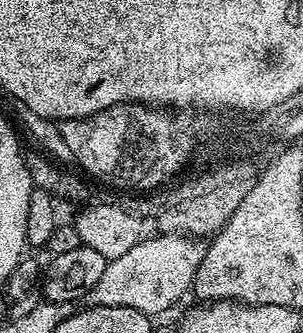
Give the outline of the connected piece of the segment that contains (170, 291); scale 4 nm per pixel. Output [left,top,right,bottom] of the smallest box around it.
[86,232,207,317]

